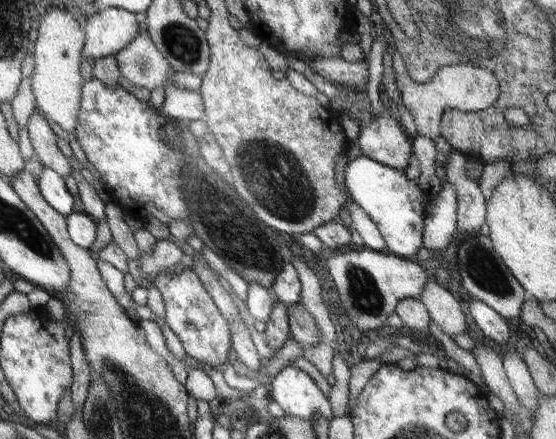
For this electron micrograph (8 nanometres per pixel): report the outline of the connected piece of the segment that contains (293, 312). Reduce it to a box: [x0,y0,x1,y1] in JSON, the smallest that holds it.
[286,304,323,346]

